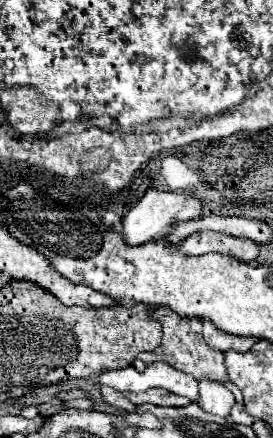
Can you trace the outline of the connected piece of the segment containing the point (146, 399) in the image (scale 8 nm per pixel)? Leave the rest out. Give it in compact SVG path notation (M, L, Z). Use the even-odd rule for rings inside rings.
M152 389L152 391L144 391L144 393L128 393L126 395L132 403L142 405L142 403L152 403L152 405L170 405L170 407L182 407L188 405L188 399L172 395L170 391L160 391L160 389Z

